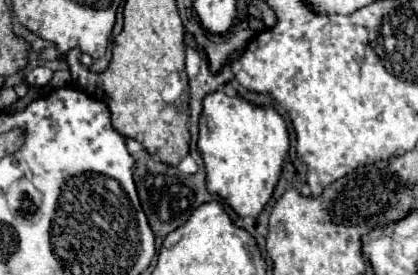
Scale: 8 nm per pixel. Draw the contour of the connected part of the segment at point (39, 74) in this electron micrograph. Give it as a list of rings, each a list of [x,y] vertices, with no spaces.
[[[37,66],[37,68],[29,70],[29,72],[25,72],[23,82],[25,82],[27,86],[45,86],[45,84],[51,80],[51,76],[53,76],[53,70],[51,70],[51,68],[47,68],[47,66]]]

